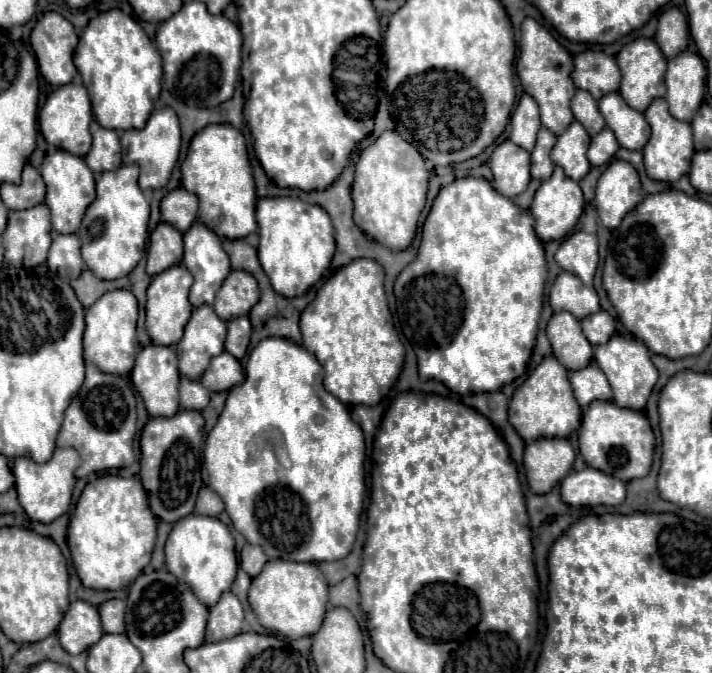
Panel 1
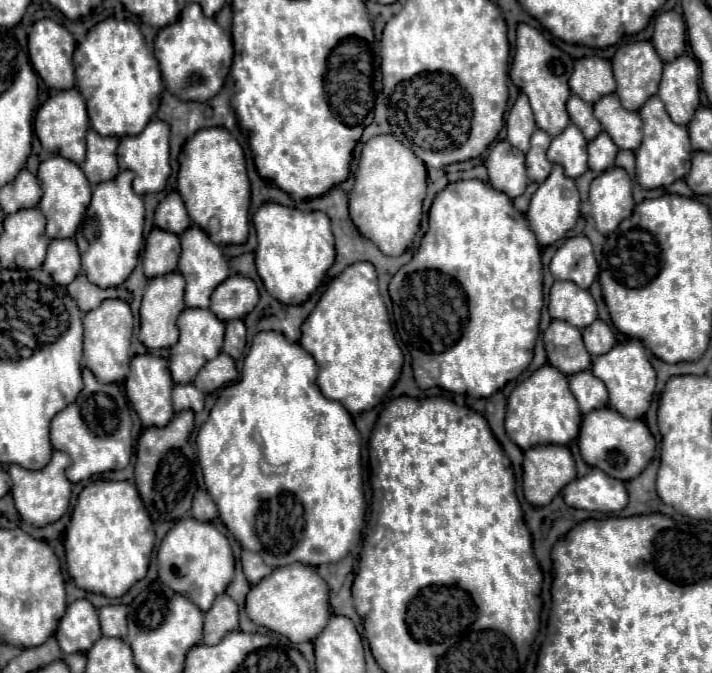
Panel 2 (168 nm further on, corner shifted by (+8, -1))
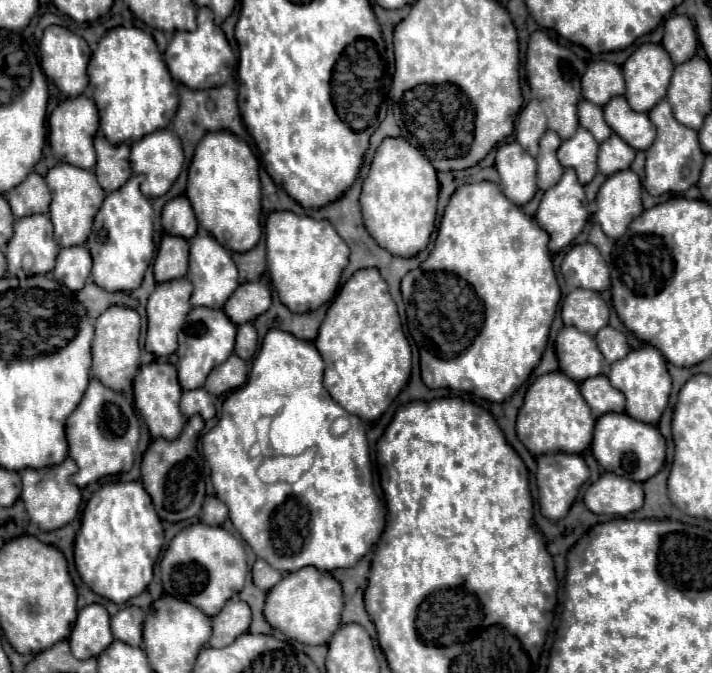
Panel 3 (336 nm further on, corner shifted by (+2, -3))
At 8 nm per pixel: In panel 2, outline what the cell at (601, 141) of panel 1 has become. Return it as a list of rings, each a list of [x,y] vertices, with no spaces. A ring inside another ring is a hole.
[[[600,133],[596,139],[588,143],[588,167],[596,173],[608,171],[614,167],[618,147],[612,143],[608,133]]]

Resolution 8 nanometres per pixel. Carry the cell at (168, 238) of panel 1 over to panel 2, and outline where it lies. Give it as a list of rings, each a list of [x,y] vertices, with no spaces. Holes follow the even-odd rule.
[[[152,229],[144,247],[144,261],[142,261],[144,275],[152,279],[156,275],[166,275],[168,271],[176,271],[178,257],[180,257],[178,235],[172,235],[170,231]]]

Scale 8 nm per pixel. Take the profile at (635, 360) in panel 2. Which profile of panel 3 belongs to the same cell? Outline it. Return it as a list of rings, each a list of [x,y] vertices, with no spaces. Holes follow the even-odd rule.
[[[644,345],[642,349],[630,351],[622,361],[616,361],[610,365],[608,371],[610,383],[624,393],[626,397],[626,413],[634,417],[636,421],[646,421],[650,425],[656,425],[672,391],[672,381],[666,371],[666,359],[662,353],[650,345]]]

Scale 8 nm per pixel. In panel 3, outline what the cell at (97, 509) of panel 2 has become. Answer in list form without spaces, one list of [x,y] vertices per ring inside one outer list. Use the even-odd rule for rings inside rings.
[[[140,481],[106,483],[88,499],[82,513],[82,527],[74,543],[74,565],[82,581],[98,595],[126,603],[138,597],[152,581],[154,563],[162,551],[164,531],[150,495]]]

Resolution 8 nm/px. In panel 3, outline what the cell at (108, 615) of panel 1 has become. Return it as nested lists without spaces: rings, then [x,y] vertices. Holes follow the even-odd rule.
[[[124,607],[110,619],[112,635],[120,641],[126,641],[128,645],[138,647],[142,643],[142,621],[144,611],[138,607]]]

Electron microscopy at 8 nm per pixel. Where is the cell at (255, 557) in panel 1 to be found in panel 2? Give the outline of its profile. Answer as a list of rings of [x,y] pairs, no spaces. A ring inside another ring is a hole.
[[[242,549],[240,561],[242,561],[242,569],[244,569],[244,575],[250,581],[250,585],[256,585],[260,579],[264,579],[264,577],[268,577],[272,573],[272,567],[268,567],[260,559],[260,555],[256,555],[256,553],[248,551],[248,549]]]

